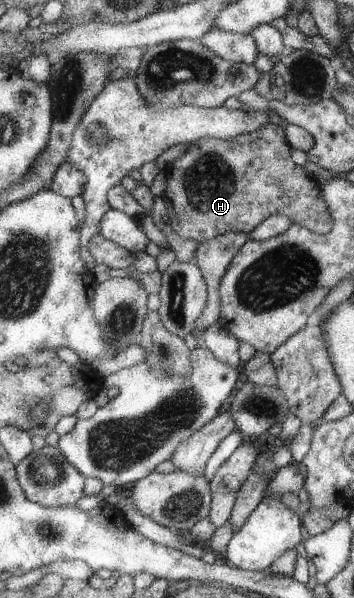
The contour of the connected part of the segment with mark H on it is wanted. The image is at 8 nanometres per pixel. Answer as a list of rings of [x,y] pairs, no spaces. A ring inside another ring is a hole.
[[[267,123],[257,132],[236,136],[234,139],[206,137],[189,143],[183,158],[173,162],[168,170],[167,188],[162,197],[169,207],[169,218],[173,230],[185,240],[203,244],[226,232],[250,234],[265,220],[275,214],[287,216],[293,225],[303,225],[313,232],[327,234],[335,226],[334,213],[328,200],[319,192],[319,185],[291,158],[293,147],[287,140],[286,128]]]

